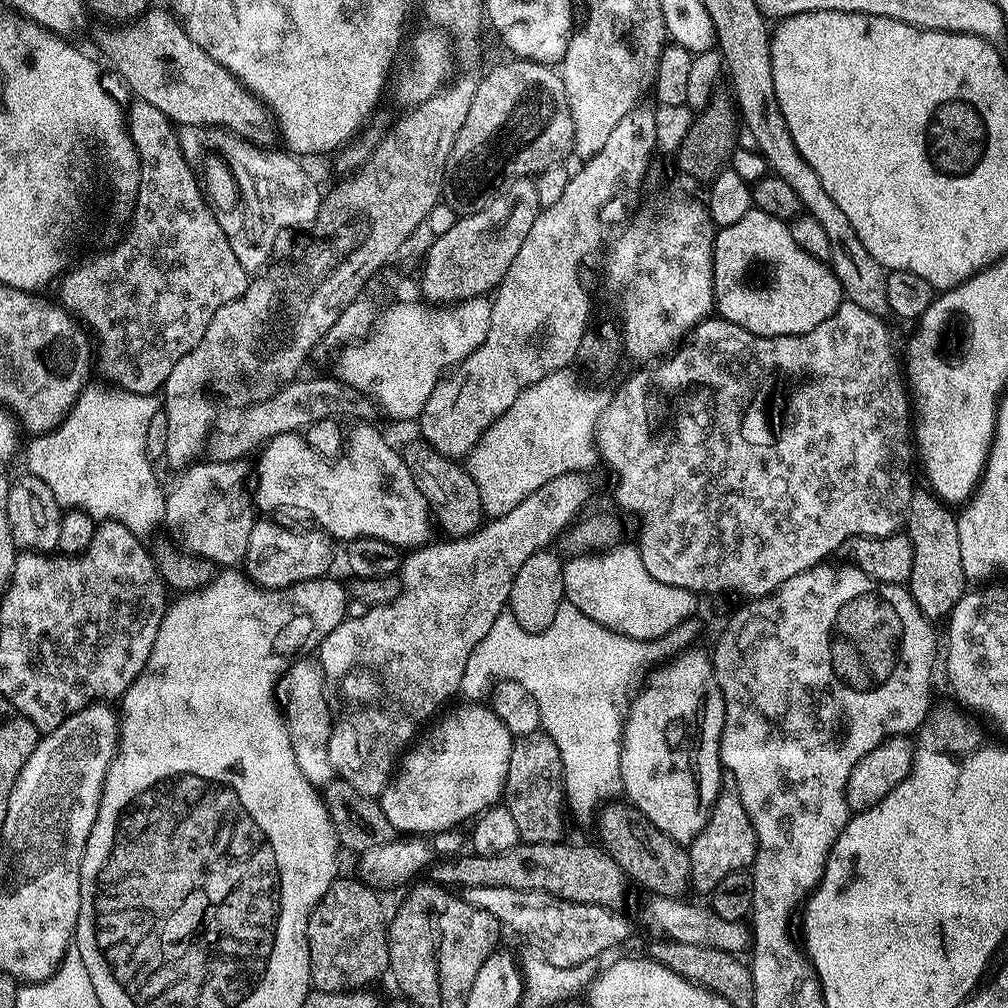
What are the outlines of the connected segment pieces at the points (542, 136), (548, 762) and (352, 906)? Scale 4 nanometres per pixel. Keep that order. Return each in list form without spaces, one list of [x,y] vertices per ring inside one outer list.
[[[508,58],[505,64],[496,64],[483,77],[479,77],[474,94],[474,102],[470,102],[470,114],[466,114],[466,122],[462,122],[462,130],[458,130],[458,138],[454,138],[454,146],[450,150],[450,158],[446,158],[446,170],[444,171],[444,194],[443,203],[448,204],[450,210],[456,213],[457,217],[469,216],[478,210],[513,180],[535,178],[542,170],[546,170],[555,164],[564,164],[567,156],[573,155],[574,149],[574,118],[570,118],[570,102],[566,102],[566,90],[562,86],[562,78],[555,67],[547,64],[535,64],[532,60],[521,60],[519,58]]]
[[[545,732],[517,736],[513,739],[510,750],[510,770],[506,774],[503,807],[510,810],[514,823],[518,826],[518,834],[525,844],[559,844],[565,839],[564,816],[566,820],[566,801],[564,789],[566,787],[566,766],[562,762],[562,754],[558,754],[558,746],[554,746],[554,738]]]
[[[333,879],[326,894],[316,903],[316,909],[308,919],[308,949],[310,950],[310,974],[312,986],[317,992],[358,992],[372,986],[380,975],[389,971],[388,926],[389,913],[384,913],[381,893],[368,887],[363,880]]]

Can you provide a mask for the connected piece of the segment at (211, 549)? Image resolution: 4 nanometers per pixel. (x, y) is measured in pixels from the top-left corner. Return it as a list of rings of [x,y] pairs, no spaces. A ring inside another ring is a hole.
[[[249,461],[200,463],[193,463],[179,473],[180,481],[167,493],[164,519],[192,555],[211,560],[217,566],[239,565],[250,546],[250,530],[254,530],[258,519],[254,492],[250,484],[248,488]]]

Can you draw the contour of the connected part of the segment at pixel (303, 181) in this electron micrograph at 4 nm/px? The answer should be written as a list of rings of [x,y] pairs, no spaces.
[[[186,126],[179,131],[178,137],[180,148],[185,152],[191,149],[190,144],[200,140],[206,148],[204,150],[220,155],[234,174],[240,199],[246,206],[243,222],[246,239],[245,245],[239,250],[239,261],[250,274],[261,271],[269,263],[268,258],[280,232],[311,225],[317,216],[323,200],[322,188],[301,165],[303,163],[291,153],[253,144],[219,126]]]

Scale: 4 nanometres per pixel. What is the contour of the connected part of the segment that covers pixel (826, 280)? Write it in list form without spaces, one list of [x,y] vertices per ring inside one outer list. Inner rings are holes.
[[[757,208],[742,214],[742,218],[738,218],[738,222],[734,222],[734,226],[726,226],[717,231],[716,241],[712,243],[712,261],[714,262],[714,298],[716,299],[714,308],[719,319],[734,322],[734,326],[742,326],[742,330],[746,330],[755,336],[797,336],[798,334],[806,334],[810,330],[814,330],[814,326],[822,326],[822,322],[826,322],[826,318],[830,318],[830,314],[834,314],[840,303],[842,303],[840,283],[831,267],[825,261],[806,254],[806,250],[802,250],[802,246],[798,246],[798,242],[794,242],[794,238],[790,238],[790,230],[785,221],[774,218]]]

